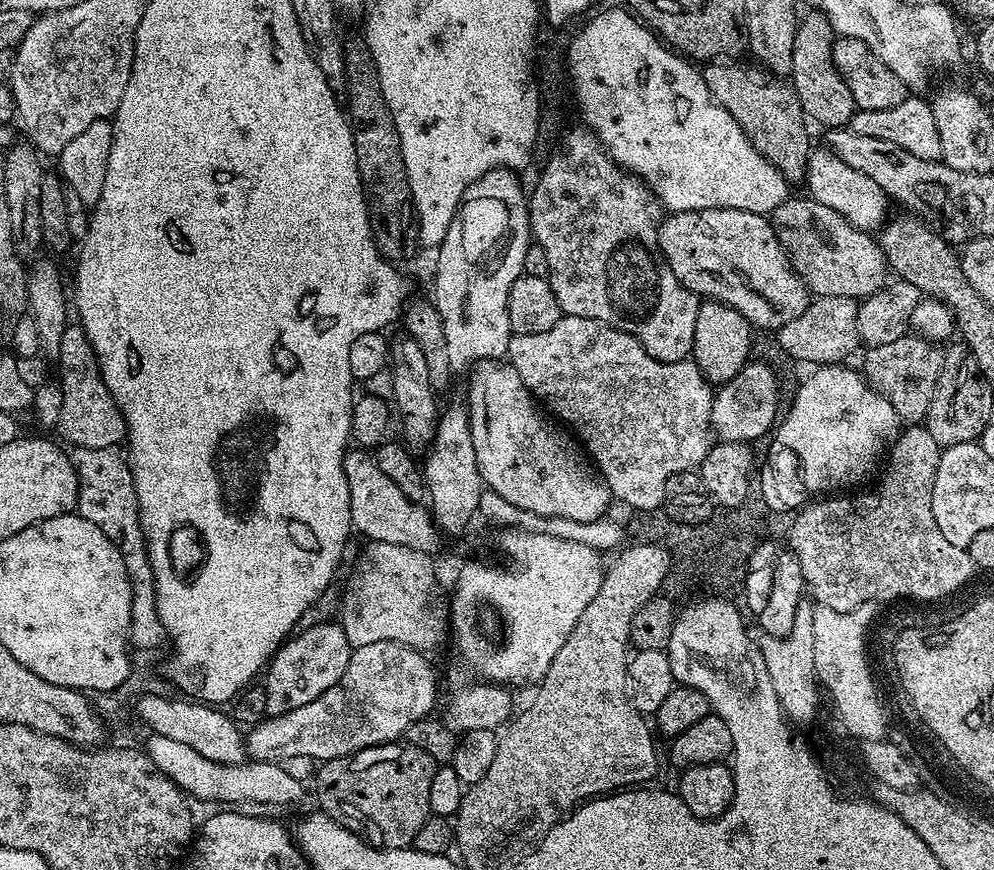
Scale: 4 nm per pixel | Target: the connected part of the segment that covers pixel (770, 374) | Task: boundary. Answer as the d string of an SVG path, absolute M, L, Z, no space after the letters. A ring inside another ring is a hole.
M755 360L745 364L737 376L730 378L730 382L721 384L715 389L710 427L720 440L760 442L765 439L763 436L768 431L768 435L773 431L777 423L781 408L780 384L776 381L776 372L770 365Z

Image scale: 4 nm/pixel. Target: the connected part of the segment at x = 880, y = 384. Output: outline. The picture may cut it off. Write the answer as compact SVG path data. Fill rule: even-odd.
M915 334L896 336L886 346L874 346L865 351L862 375L876 391L881 392L894 406L901 421L916 426L927 417L934 398L936 383L944 365L944 352L933 341Z

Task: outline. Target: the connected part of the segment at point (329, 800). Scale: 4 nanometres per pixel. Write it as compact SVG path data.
M407 742L375 744L351 756L323 761L314 776L319 811L344 828L364 837L375 848L406 848L430 815L430 784L438 765L426 750Z

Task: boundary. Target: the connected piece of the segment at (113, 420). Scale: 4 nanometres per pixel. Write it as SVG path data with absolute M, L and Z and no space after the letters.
M72 322L65 327L58 362L60 362L58 383L63 388L58 432L61 432L66 439L73 440L71 443L77 448L102 450L123 445L128 435L124 415L118 410L102 378L100 364L96 360L96 351L90 346L79 323Z

